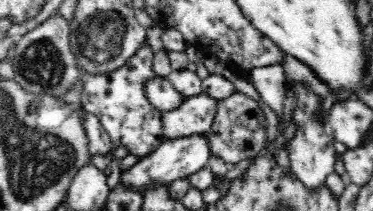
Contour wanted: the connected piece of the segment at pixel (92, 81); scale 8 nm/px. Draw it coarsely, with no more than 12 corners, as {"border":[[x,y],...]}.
{"border":[[149,43],[123,66],[80,69],[82,108],[139,159],[166,140],[148,102]]}

